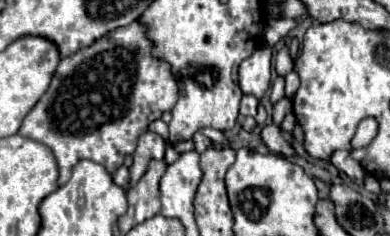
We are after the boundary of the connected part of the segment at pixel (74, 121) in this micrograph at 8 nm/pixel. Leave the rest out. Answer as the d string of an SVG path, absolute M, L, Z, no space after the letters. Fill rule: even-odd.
M135 20L133 24L117 28L117 32L109 32L109 36L95 40L89 48L81 48L73 56L63 58L53 74L49 90L25 116L19 134L53 150L59 166L59 184L65 184L71 176L71 168L83 158L99 162L115 174L125 156L133 154L137 138L147 130L147 124L161 118L161 114L171 110L173 104L177 104L177 80L173 80L169 64L153 56L153 44L149 44L145 28L141 28L141 20Z

